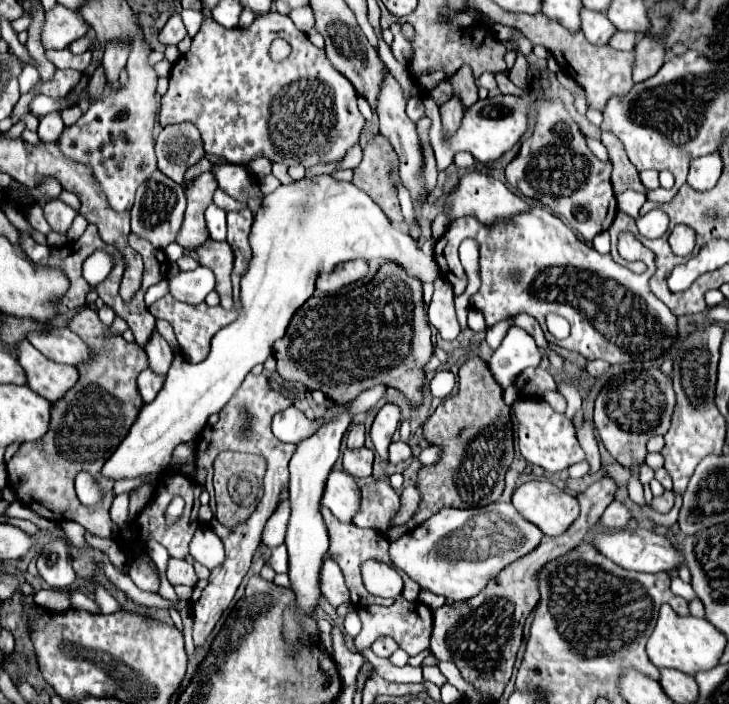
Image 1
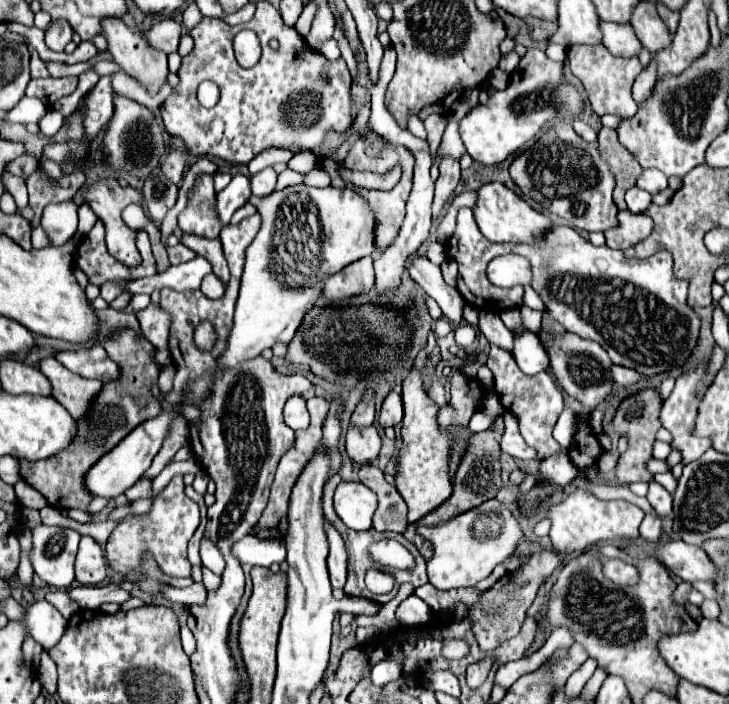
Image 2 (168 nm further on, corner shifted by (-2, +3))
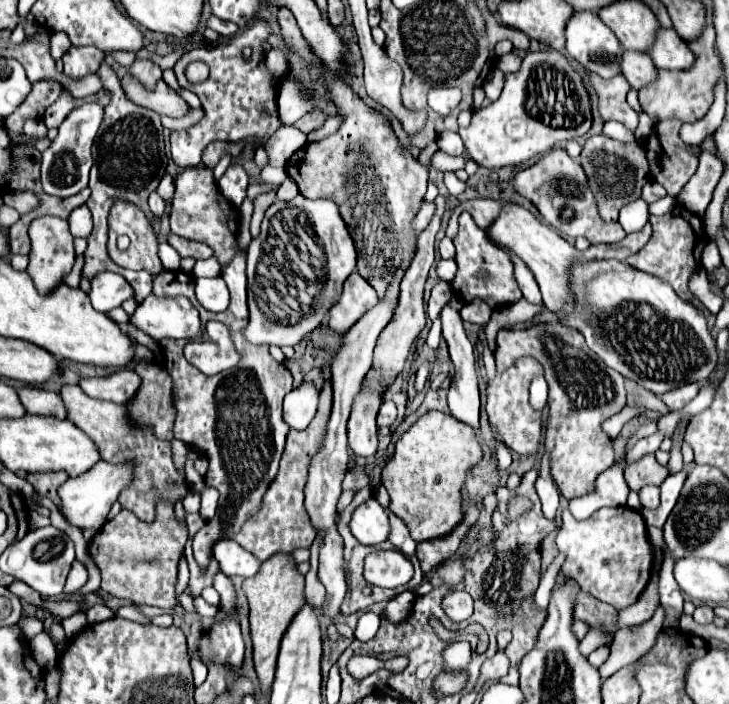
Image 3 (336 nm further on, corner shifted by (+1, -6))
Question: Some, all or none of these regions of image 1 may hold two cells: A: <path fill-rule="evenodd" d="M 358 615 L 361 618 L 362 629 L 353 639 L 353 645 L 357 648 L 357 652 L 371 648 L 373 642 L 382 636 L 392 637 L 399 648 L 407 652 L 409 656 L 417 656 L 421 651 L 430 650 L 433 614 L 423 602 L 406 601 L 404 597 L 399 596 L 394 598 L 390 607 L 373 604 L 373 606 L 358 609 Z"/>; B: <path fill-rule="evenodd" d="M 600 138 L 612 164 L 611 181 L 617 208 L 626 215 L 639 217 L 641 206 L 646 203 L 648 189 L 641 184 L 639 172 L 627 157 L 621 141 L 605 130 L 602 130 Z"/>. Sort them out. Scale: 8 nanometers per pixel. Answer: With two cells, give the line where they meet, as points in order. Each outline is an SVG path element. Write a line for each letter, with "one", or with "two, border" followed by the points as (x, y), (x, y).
A: one
B: two, border (646, 193), (627, 189), (616, 196)

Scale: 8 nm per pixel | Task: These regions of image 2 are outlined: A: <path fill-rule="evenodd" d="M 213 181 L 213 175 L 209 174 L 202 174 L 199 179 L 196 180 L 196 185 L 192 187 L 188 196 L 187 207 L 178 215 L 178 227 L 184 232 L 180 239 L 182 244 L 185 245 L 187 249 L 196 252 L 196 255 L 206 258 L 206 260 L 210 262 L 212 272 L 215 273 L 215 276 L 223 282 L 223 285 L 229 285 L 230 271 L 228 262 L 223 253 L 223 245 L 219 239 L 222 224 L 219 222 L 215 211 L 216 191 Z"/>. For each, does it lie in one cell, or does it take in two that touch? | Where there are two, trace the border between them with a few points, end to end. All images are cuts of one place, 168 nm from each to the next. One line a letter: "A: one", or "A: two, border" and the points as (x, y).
A: two, border (184, 233), (193, 233), (209, 238), (216, 237), (218, 239)

